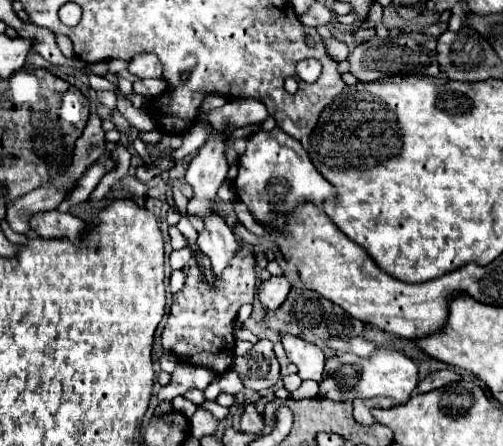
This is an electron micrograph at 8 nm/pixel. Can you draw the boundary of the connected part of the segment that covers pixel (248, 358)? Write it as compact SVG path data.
M259 340L245 356L233 356L231 370L235 370L245 388L265 390L279 380L279 362L269 340Z

